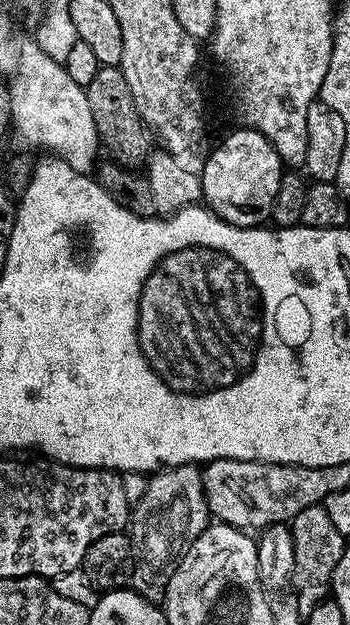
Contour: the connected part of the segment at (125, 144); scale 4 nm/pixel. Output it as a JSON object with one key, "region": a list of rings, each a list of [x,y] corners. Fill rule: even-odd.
{"region":[[[99,67],[96,78],[86,88],[88,106],[92,106],[92,118],[96,122],[98,138],[103,149],[111,152],[113,163],[123,168],[138,170],[147,163],[147,156],[152,151],[151,133],[142,123],[142,115],[136,110],[136,102],[132,98],[132,90],[128,90],[128,82],[124,78],[121,67]]]}

